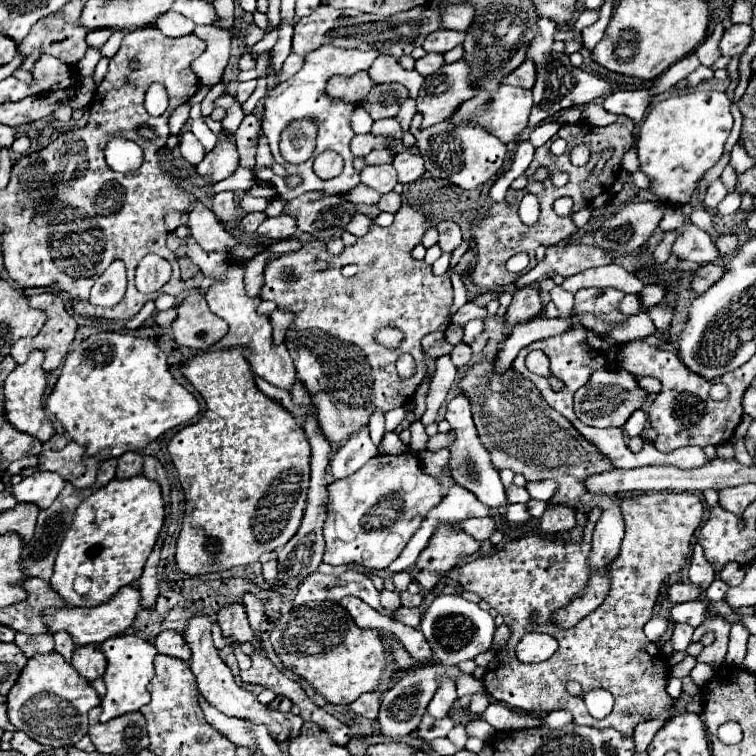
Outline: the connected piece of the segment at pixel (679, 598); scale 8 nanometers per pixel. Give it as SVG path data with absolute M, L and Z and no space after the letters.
M675 583L675 585L671 585L671 589L667 593L667 599L673 605L677 605L677 603L685 603L685 601L695 601L699 597L699 593L701 591L693 583Z

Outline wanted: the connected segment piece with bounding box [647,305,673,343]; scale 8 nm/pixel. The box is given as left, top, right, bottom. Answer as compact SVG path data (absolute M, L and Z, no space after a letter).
M655 305L647 313L653 319L655 327L663 331L663 343L669 343L669 325L671 325L671 317L673 317L673 309L669 305Z

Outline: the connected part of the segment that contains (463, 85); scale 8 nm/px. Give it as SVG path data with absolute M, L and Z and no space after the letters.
M465 61L443 65L439 71L425 77L419 89L417 113L423 115L419 129L427 129L447 119L461 103L475 95L477 89L469 85L469 65Z

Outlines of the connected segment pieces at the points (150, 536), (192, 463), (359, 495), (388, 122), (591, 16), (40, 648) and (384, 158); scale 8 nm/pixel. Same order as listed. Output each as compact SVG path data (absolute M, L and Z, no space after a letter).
M139 475L131 479L113 479L109 485L97 489L87 497L75 511L75 519L65 533L55 559L55 571L49 585L67 601L71 607L95 607L111 599L121 587L135 583L145 567L145 561L157 541L157 533L163 527L165 501L155 481Z
M241 347L199 353L181 363L181 373L205 399L207 407L197 423L175 433L167 445L185 493L185 515L177 539L175 563L187 575L215 573L255 563L261 553L283 547L301 525L309 491L309 441L293 415L257 389Z
M413 453L377 455L369 459L357 473L333 481L327 487L327 519L323 525L325 553L323 563L329 565L363 565L369 571L389 567L405 549L419 529L425 513L441 501L445 489L453 485L449 473L437 481L423 473Z
M379 119L379 121L375 121L369 133L371 135L395 135L397 139L403 137L401 125L395 119Z
M584 10L573 25L574 30L582 31L589 27L599 19L599 11Z
M17 633L15 637L15 645L23 651L23 655L27 659L31 659L37 653L53 653L55 641L51 633L43 633L43 635L25 635L25 633Z
M387 149L371 151L369 155L365 155L365 165L383 165L383 163L391 163L391 155Z

